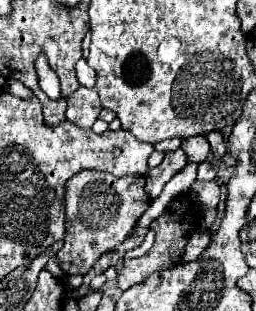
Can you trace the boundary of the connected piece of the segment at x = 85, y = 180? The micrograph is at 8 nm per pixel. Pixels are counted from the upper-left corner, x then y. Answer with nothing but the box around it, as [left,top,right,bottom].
[56,169,150,275]

